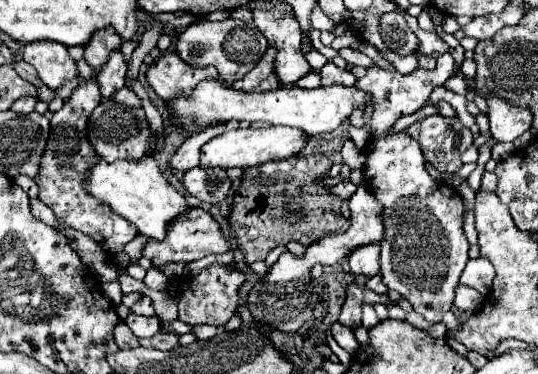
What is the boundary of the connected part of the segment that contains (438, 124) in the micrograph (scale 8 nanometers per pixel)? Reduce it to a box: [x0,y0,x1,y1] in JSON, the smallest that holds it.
[405,115,473,173]

